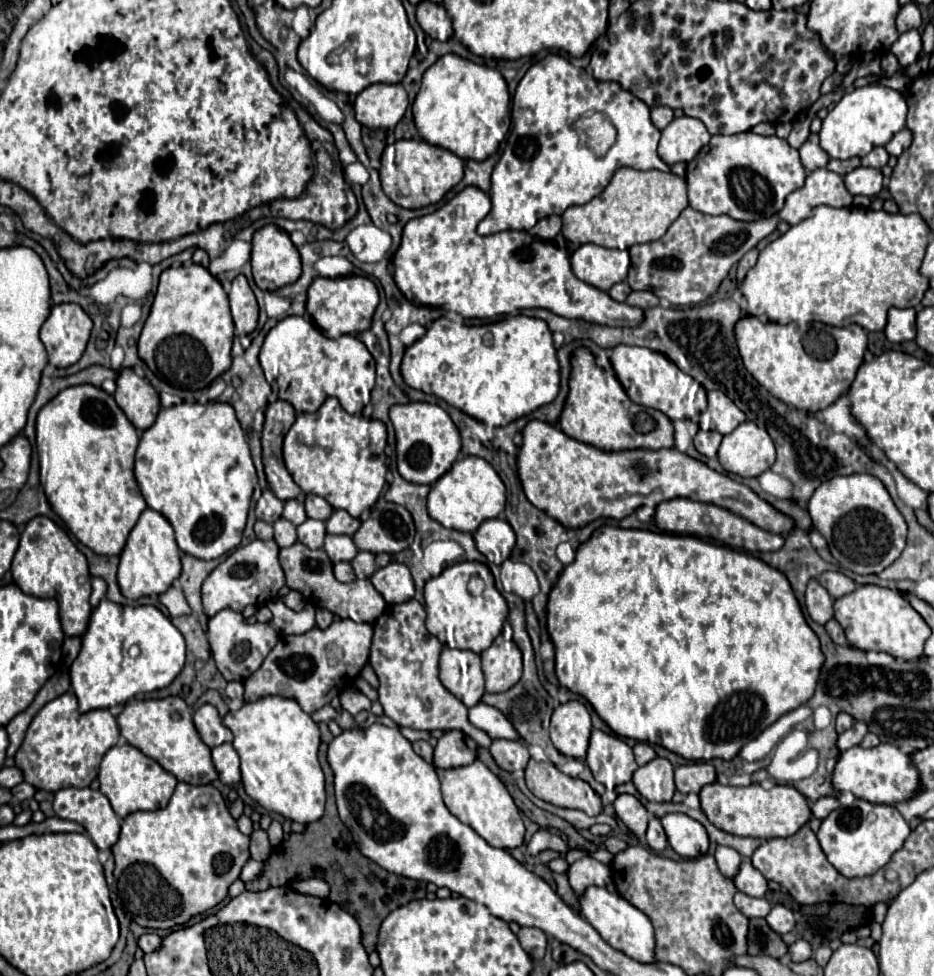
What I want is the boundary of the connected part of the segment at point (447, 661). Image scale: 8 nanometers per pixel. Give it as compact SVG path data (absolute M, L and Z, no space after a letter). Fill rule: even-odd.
M446 647L439 659L439 679L466 707L480 703L484 695L484 673L480 667L480 655L470 650Z

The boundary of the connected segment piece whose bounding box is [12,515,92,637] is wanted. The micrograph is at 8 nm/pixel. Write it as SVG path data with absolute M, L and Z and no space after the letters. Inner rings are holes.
M34 517L28 521L22 537L20 547L12 561L12 575L16 585L34 597L50 597L56 599L60 605L60 621L62 631L66 637L82 637L88 629L90 621L90 573L86 557L76 549L70 541L66 531L58 527L54 521L46 517Z

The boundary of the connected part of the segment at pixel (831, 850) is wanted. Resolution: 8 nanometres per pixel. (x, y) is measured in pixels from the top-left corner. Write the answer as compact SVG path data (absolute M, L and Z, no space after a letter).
M856 799L848 807L834 809L818 829L818 841L828 861L838 869L840 875L848 879L874 875L892 859L898 849L902 849L908 835L910 827L896 807L872 805L862 799Z

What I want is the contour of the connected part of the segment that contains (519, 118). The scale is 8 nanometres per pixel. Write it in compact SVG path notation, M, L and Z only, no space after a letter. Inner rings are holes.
M562 55L544 57L542 61L538 61L526 71L526 75L516 87L516 93L512 99L512 131L508 133L506 149L492 173L492 189L490 189L492 211L478 225L478 233L494 235L508 229L528 231L536 225L540 217L562 215L570 205L584 205L592 197L604 191L604 187L608 185L608 181L612 179L618 167L632 167L632 169L642 169L642 171L646 169L670 171L670 167L656 153L658 139L660 139L660 131L652 125L650 107L644 105L644 101L624 91L618 83L596 81L588 71L570 65ZM588 113L606 115L616 127L616 141L604 157L596 157L590 147L582 145L578 133L572 127L576 119Z

